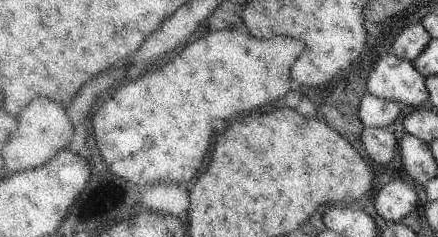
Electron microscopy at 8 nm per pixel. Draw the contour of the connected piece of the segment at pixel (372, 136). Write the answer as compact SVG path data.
M364 128L361 132L362 149L368 152L370 159L380 165L392 161L396 149L396 139L386 128Z

